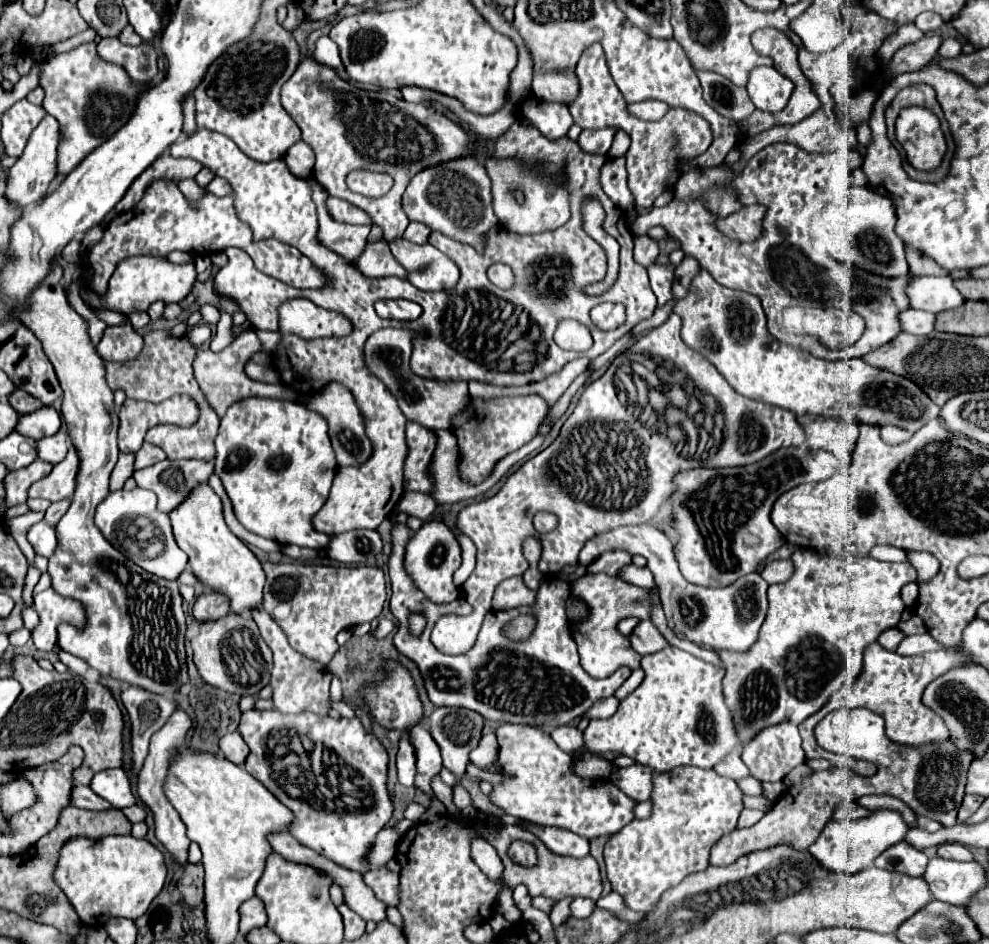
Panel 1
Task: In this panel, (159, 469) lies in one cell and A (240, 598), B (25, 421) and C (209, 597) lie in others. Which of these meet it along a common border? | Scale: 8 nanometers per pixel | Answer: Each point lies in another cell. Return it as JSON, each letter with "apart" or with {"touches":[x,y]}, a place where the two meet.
{"A":{"touches":[187,495]},"B":"apart","C":"apart"}

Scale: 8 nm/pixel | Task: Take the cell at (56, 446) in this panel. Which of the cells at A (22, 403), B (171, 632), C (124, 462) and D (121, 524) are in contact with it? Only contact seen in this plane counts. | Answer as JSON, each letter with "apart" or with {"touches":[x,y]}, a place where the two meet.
{"A":"apart","B":{"touches":[68,436]},"C":"apart","D":"apart"}

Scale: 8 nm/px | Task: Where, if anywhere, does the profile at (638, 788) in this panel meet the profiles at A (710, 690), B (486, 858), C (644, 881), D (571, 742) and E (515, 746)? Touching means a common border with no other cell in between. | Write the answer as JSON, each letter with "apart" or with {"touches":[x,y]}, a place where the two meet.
{"A":{"touches":[646,765]},"B":"apart","C":{"touches":[650,785]},"D":"apart","E":{"touches":[621,790]}}

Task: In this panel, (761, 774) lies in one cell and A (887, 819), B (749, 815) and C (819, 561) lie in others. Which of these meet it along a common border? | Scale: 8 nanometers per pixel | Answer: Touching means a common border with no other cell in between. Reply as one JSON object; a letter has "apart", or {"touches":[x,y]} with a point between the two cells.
{"A":"apart","B":"apart","C":{"touches":[769,726]}}

